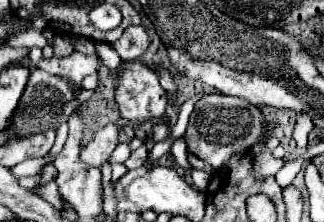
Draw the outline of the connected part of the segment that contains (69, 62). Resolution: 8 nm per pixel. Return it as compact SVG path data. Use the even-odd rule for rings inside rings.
M74 51L72 55L64 57L64 59L58 59L58 57L52 57L52 59L40 59L38 63L40 69L48 71L48 73L54 73L54 75L60 75L60 77L68 77L72 79L72 83L76 87L82 85L82 79L90 73L96 73L98 69L98 59L94 55L82 55L78 51Z

